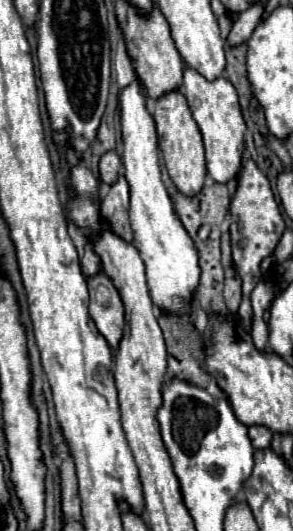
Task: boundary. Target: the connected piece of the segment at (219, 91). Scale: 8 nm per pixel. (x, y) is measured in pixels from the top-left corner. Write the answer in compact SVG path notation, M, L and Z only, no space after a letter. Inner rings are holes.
M187 67L181 93L185 95L187 105L193 113L193 119L201 131L209 177L215 183L229 183L233 177L237 177L241 173L241 159L243 159L243 151L245 151L243 133L247 129L243 115L241 115L235 87L225 77L219 77L215 81L207 81L203 75L199 75L197 71Z

